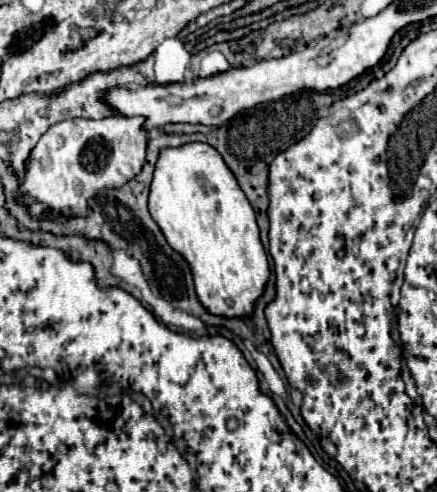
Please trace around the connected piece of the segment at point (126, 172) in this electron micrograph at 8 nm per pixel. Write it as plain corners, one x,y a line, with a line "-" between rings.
104,117
100,121
88,121
88,119
72,119
56,123
44,133
44,137
38,141
36,149
32,151
32,157
24,171
22,181
22,193
24,197
20,201
30,201
30,215
40,217
46,215
50,209
66,215
84,215
88,213
86,201
88,197
94,197
100,189
116,187
128,183
132,177
136,177
144,165
146,155
146,137
142,131
140,117

